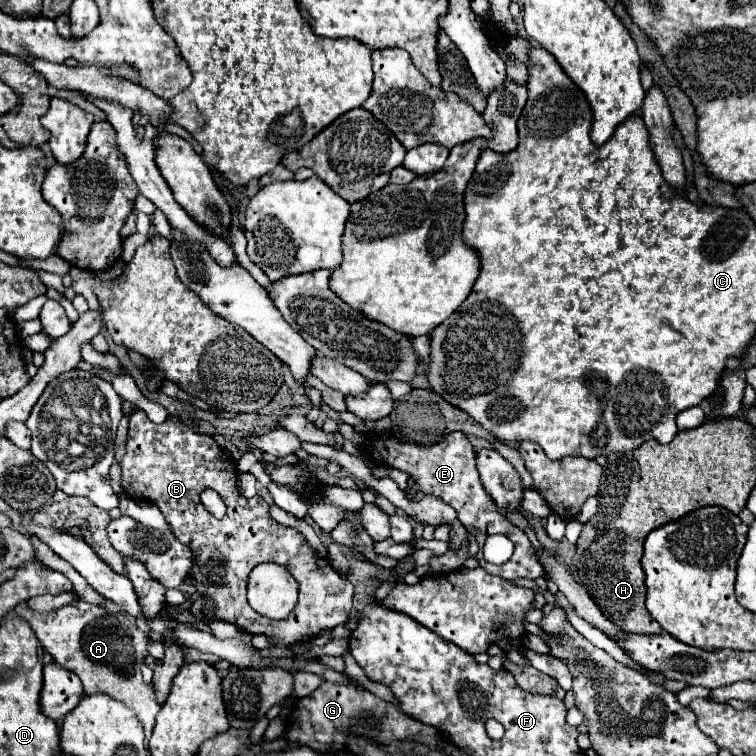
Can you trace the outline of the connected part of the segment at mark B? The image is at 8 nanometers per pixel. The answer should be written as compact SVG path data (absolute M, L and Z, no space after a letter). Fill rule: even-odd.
M136 409L130 417L126 457L122 459L120 467L126 495L152 501L172 525L176 539L194 551L196 561L190 577L196 589L210 597L208 585L228 585L228 601L214 601L218 607L216 615L202 609L208 619L216 617L240 625L248 633L264 633L278 645L310 641L318 633L348 619L354 595L354 585L350 579L332 569L328 559L316 555L298 529L274 521L270 515L270 505L262 497L246 499L240 495L236 465L210 435L196 431L194 425L184 423L174 415L160 425L152 423L142 409ZM204 487L212 487L216 493L220 493L228 507L224 519L216 519L204 509L200 501ZM264 561L284 565L300 585L300 601L284 621L266 619L246 601L248 573Z

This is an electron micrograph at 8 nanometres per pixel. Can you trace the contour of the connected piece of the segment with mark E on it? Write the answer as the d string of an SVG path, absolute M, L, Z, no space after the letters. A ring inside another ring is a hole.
M460 431L450 433L440 443L434 443L434 445L428 445L428 447L424 447L424 445L404 445L392 435L368 435L366 451L376 463L382 461L388 467L402 469L402 471L410 473L412 479L422 487L422 491L426 495L436 495L436 497L444 499L448 505L452 505L458 513L458 521L466 529L470 529L470 533L476 537L476 541L480 545L478 561L488 573L498 575L502 579L520 579L520 577L538 579L538 577L544 577L544 567L540 565L540 561L534 553L534 547L532 547L530 539L526 539L526 533L522 529L518 529L516 525L512 525L500 513L500 509L496 507L492 497L486 493L486 489L480 481L480 473L476 469L474 447L470 445L470 441L464 433L460 433ZM494 533L502 533L514 543L514 555L504 565L492 565L482 555L482 547L484 547L486 537L494 535Z

